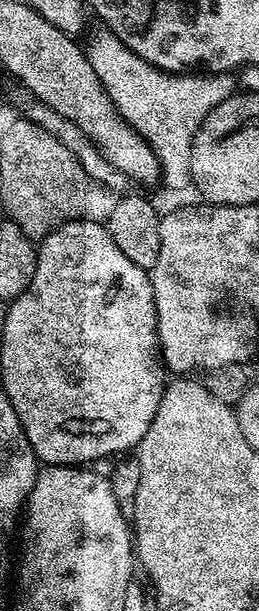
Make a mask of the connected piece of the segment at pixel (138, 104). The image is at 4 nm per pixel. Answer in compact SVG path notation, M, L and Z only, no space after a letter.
M100 29L89 39L87 54L103 89L126 121L153 147L161 164L161 176L171 190L191 183L191 145L201 122L231 94L228 74L174 73L143 61L115 33Z

